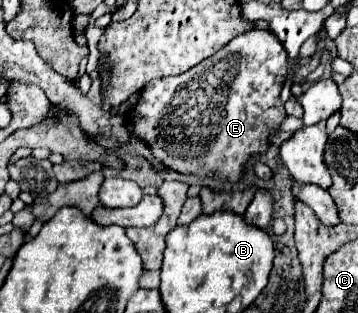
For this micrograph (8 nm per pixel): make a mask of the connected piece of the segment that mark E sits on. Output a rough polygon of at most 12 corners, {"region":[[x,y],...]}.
{"region":[[248,30],[150,80],[132,134],[238,182],[286,118],[286,50]]}

